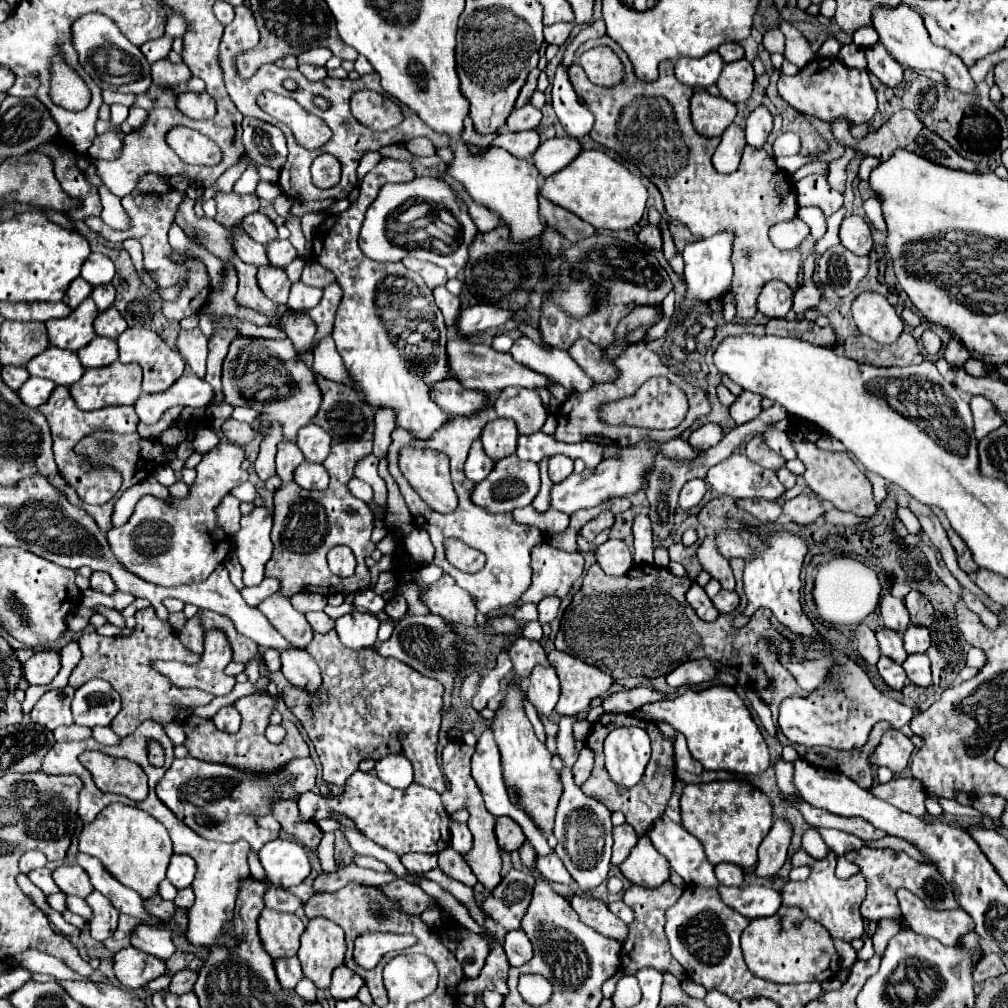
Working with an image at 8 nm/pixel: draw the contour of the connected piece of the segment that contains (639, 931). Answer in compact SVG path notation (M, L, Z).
M665 881L661 887L657 889L645 889L645 887L639 887L639 885L631 885L625 895L623 895L623 901L633 909L635 913L635 919L633 923L629 925L629 935L627 939L623 941L623 947L621 947L621 967L619 967L619 973L615 973L613 977L609 977L605 981L605 985L601 987L603 991L603 997L613 997L615 993L615 985L621 977L625 975L635 975L639 969L643 967L653 967L653 969L659 969L659 971L669 971L673 973L679 981L685 977L685 971L683 967L673 959L671 951L669 951L669 945L667 945L667 937L665 937L665 931L663 931L663 925L665 925L665 909L669 905L673 905L673 901L677 901L683 893L683 889L675 887L673 891L673 883L671 881Z

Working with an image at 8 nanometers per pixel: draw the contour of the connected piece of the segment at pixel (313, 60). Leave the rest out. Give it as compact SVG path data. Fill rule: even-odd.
M317 47L317 49L309 49L305 53L299 53L297 61L299 63L311 63L311 65L325 65L331 59L331 51L325 47Z

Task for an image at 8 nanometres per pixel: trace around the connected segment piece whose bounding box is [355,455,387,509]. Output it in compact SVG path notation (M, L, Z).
M367 455L363 459L357 461L355 465L355 475L363 481L367 481L371 487L373 487L373 493L375 493L375 499L381 503L379 507L383 509L385 503L387 503L387 487L385 487L385 481L379 477L377 473L377 457L373 455Z

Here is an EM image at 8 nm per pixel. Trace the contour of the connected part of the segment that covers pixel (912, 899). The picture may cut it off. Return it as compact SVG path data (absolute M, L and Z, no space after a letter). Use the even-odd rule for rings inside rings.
M899 889L897 899L909 929L913 929L919 935L933 937L943 945L957 945L957 937L973 929L973 919L963 909L953 911L927 909L923 901L909 893L907 889Z

